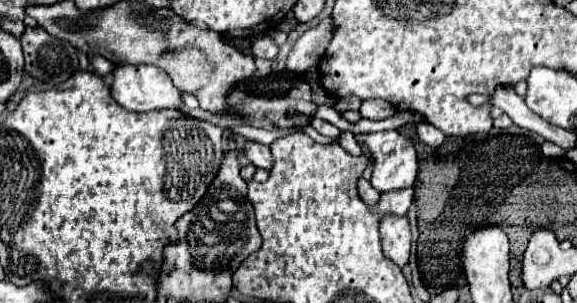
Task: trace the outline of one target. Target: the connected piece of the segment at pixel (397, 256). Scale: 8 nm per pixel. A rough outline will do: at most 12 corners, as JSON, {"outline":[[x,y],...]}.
{"outline":[[383,216],[379,232],[385,258],[409,262],[409,220]]}

